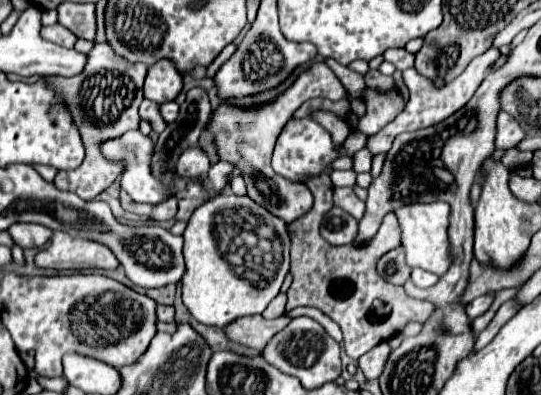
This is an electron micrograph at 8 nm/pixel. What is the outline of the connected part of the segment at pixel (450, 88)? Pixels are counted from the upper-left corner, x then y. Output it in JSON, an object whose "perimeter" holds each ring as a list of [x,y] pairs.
{"perimeter":[[[490,48],[488,52],[484,52],[484,54],[480,54],[478,58],[474,58],[474,60],[466,66],[466,70],[464,70],[456,80],[452,80],[450,84],[446,84],[446,86],[442,86],[442,88],[434,88],[434,84],[432,84],[430,80],[422,78],[414,68],[404,70],[404,72],[402,72],[402,78],[404,78],[404,84],[406,84],[406,88],[408,88],[408,92],[410,92],[410,100],[408,100],[404,112],[400,112],[386,128],[382,128],[378,134],[368,136],[366,148],[370,150],[370,154],[376,156],[376,154],[382,154],[382,150],[388,150],[388,148],[392,146],[394,138],[396,138],[398,134],[402,134],[402,132],[412,132],[412,130],[420,130],[420,128],[426,128],[426,126],[434,126],[434,124],[442,122],[444,118],[452,116],[454,112],[458,112],[458,110],[474,96],[474,92],[478,90],[480,82],[484,80],[486,72],[488,72],[488,66],[490,66],[492,62],[496,62],[496,58],[498,58],[498,50],[496,50],[496,48]]]}

